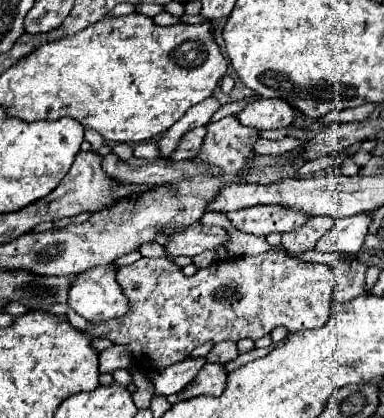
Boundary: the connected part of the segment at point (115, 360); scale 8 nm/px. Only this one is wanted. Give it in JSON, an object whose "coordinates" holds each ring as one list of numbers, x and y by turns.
{"coordinates":[[112,345,110,349,100,351,98,369,100,369,100,373,114,373,116,369,128,369,130,363,132,363,132,353,128,351,128,347]]}

